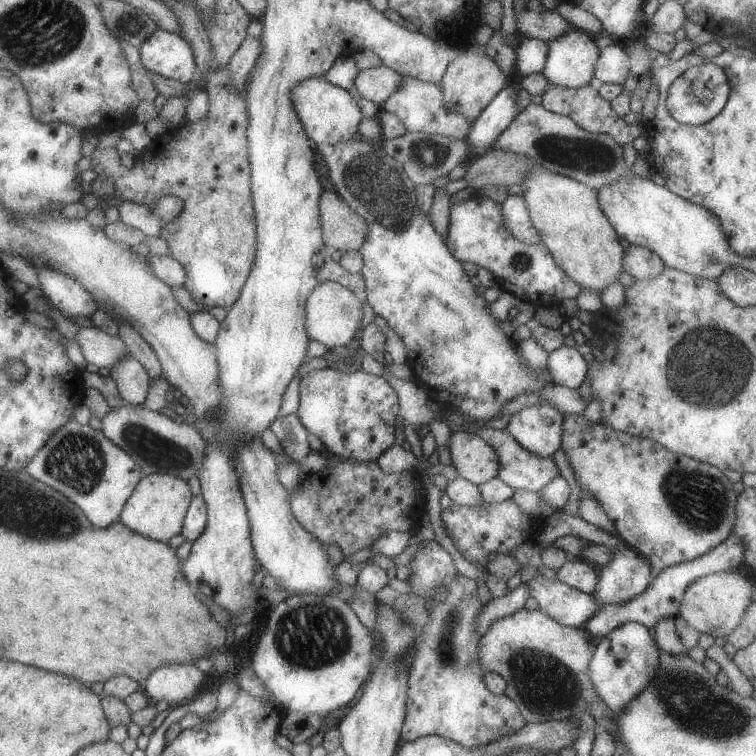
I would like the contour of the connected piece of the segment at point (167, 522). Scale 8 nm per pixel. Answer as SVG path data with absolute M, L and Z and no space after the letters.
M170 474L146 475L144 482L140 484L135 495L128 502L121 520L132 530L148 538L168 543L174 536L183 534L194 499L192 485L185 478L170 476Z

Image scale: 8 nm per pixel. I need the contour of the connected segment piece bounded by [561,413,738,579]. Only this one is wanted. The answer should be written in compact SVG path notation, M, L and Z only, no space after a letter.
M582 413L564 415L561 448L582 492L588 492L600 502L614 522L619 537L648 560L653 579L662 568L696 560L731 535L738 494L717 466L698 462L684 454L674 454L652 438L618 432L604 420L591 424Z

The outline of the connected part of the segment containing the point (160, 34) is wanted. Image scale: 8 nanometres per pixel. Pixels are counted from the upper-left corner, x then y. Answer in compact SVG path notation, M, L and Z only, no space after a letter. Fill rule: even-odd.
M162 27L149 38L140 49L142 63L153 73L180 80L194 82L200 72L195 48L180 34Z

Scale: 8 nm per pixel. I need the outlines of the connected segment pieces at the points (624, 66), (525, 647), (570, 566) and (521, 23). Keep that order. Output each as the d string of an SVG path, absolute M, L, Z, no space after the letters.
M620 41L606 46L600 51L600 58L596 62L596 83L610 83L624 86L626 78L630 76L630 56Z
M524 607L512 616L496 620L488 632L484 633L478 642L478 662L484 672L492 671L504 677L507 682L505 693L516 703L527 723L581 718L584 712L588 712L596 721L599 730L607 731L614 736L616 713L600 700L588 672L595 649L590 642L592 640L590 632L585 627L565 627L540 609L528 610Z
M570 559L560 570L557 570L556 576L560 582L564 582L572 588L580 590L586 594L596 592L598 586L597 566L589 561L582 559Z
M526 8L525 12L516 13L515 16L517 30L521 35L534 37L544 42L552 42L573 29L571 24L558 12L534 12Z

